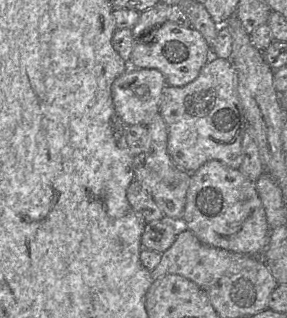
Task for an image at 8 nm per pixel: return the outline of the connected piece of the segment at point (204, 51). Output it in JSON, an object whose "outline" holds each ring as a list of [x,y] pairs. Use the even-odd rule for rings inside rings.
{"outline":[[[167,20],[164,24],[152,28],[133,44],[129,66],[131,68],[149,68],[159,70],[167,85],[182,87],[194,81],[202,67],[214,56],[202,34],[192,27],[182,27]]]}

